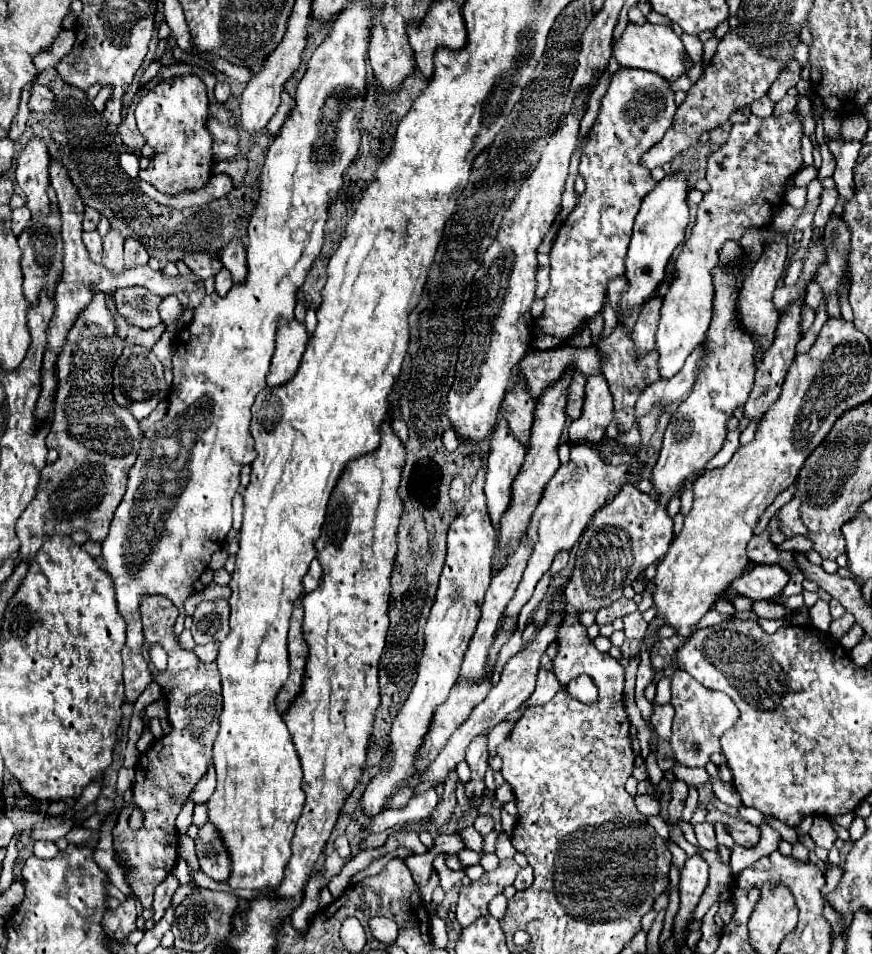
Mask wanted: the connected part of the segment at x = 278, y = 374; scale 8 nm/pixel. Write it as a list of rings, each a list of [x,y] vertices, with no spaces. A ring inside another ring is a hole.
[[[297,319],[279,321],[277,335],[275,335],[275,353],[271,359],[271,371],[267,375],[269,387],[283,385],[297,373],[307,341],[309,341],[309,333],[305,329],[305,323]]]

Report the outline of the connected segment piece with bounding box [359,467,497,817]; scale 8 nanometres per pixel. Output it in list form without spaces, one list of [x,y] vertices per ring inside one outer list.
[[[485,467],[477,471],[475,481],[469,489],[469,499],[463,503],[461,513],[455,517],[455,521],[449,527],[447,533],[447,559],[439,581],[439,591],[435,597],[435,603],[431,607],[431,615],[425,625],[425,649],[419,661],[417,669],[417,683],[397,713],[391,729],[391,757],[383,763],[381,773],[377,773],[359,803],[365,809],[367,817],[373,817],[381,811],[385,811],[385,803],[389,799],[389,793],[397,789],[397,785],[405,779],[409,779],[415,773],[415,753],[419,753],[419,745],[423,743],[423,737],[427,733],[427,725],[431,723],[431,713],[435,711],[437,703],[447,701],[449,691],[453,689],[459,671],[461,661],[467,651],[467,645],[471,641],[471,633],[475,633],[475,625],[479,621],[479,609],[483,605],[485,591],[491,583],[493,569],[491,559],[495,553],[495,529],[487,513],[483,483],[485,483]]]

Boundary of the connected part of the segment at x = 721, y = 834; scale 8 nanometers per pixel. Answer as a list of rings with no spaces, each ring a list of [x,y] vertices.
[[[716,823],[714,825],[714,828],[716,833],[717,843],[731,849],[735,843],[732,837],[729,835],[729,833],[727,833],[725,827],[723,827],[721,823]]]

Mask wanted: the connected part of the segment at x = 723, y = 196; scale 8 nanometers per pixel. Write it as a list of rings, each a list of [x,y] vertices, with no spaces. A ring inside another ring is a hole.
[[[793,113],[783,117],[755,117],[747,123],[735,123],[727,141],[719,151],[711,153],[707,161],[707,181],[711,183],[699,209],[697,221],[683,251],[675,263],[675,279],[665,295],[661,321],[657,331],[659,375],[661,379],[673,377],[693,353],[695,347],[705,343],[705,333],[713,317],[713,277],[711,271],[719,263],[719,249],[725,241],[739,241],[749,227],[769,227],[773,215],[781,211],[783,187],[793,171],[803,163],[801,157],[801,123]]]

